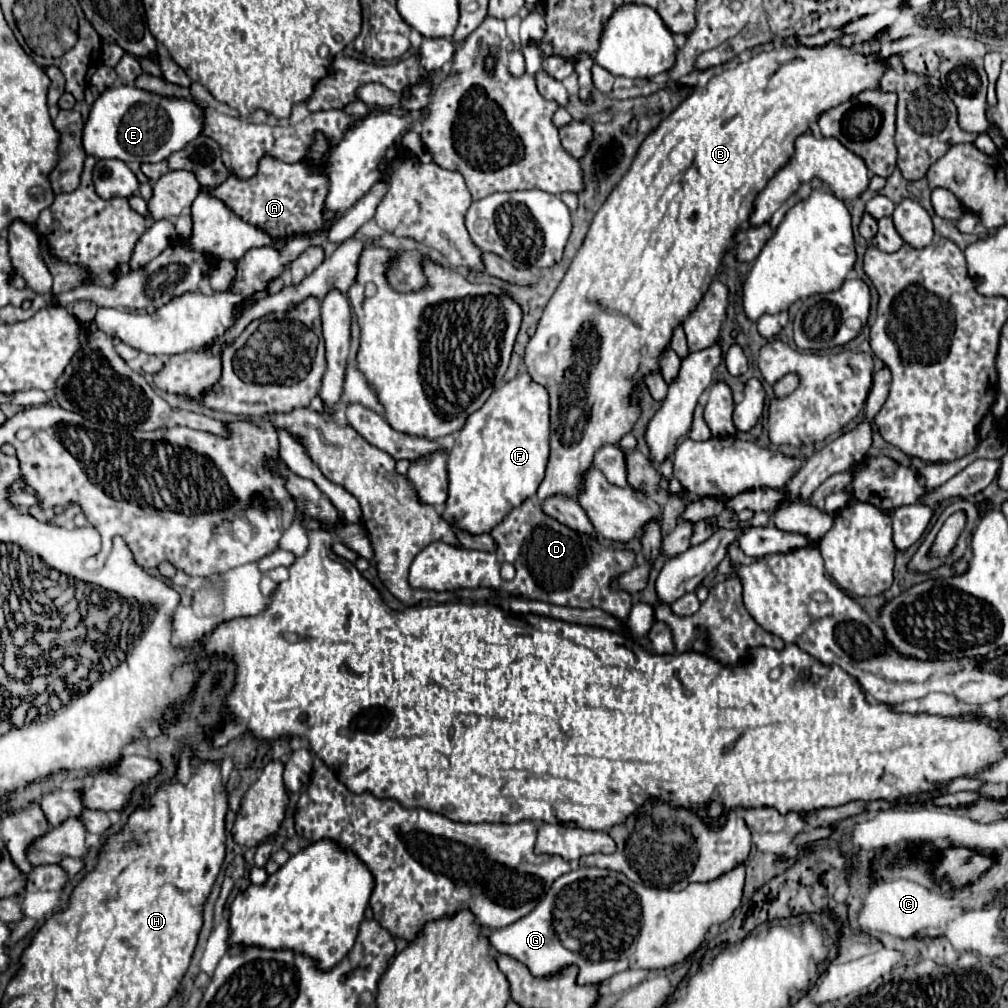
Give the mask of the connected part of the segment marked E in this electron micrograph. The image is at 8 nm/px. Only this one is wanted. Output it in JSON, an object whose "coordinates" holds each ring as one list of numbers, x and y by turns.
{"coordinates":[[133,85,109,87,91,107,83,131,83,149,97,159,121,159,125,163,163,161,203,131,203,121,195,121,193,111,195,101,183,97,163,97]]}

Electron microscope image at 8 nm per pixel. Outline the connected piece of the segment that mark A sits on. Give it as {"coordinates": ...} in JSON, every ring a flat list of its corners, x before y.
{"coordinates":[[265,155,265,157,261,157,259,159,259,165,257,165,257,173,253,175,253,177,249,177,249,179,239,179,235,173,229,173,229,177,221,183,221,185,215,185,215,187,203,187,205,191,209,191,213,197,217,197,217,199,221,199,239,219,243,219,245,223,251,223,251,225,255,225,255,227,259,227,261,231,265,231,271,239,289,239,289,237,293,237,293,235,307,235,307,233,319,233,319,231,323,231,323,229,327,229,331,223,335,223,337,219,333,219,333,221,327,221,325,217,323,217,323,213,325,213,325,197,327,197,327,193,329,193,329,177,327,177,327,171,325,169,321,169,321,167,309,167,307,163,303,163,303,161,299,161,299,163,285,163,285,161,279,161,277,157,271,157,271,155]]}

